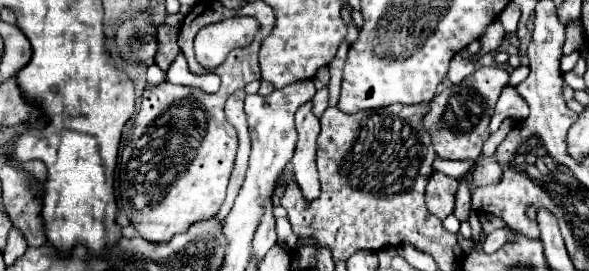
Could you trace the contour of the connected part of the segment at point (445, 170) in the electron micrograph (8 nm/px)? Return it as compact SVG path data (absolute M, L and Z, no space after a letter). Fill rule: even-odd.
M434 160L434 170L436 172L442 172L442 174L448 174L448 176L452 176L452 178L460 178L462 174L466 174L468 170L470 170L470 166L472 166L474 162L472 160L468 160L468 162L450 162L450 160Z

